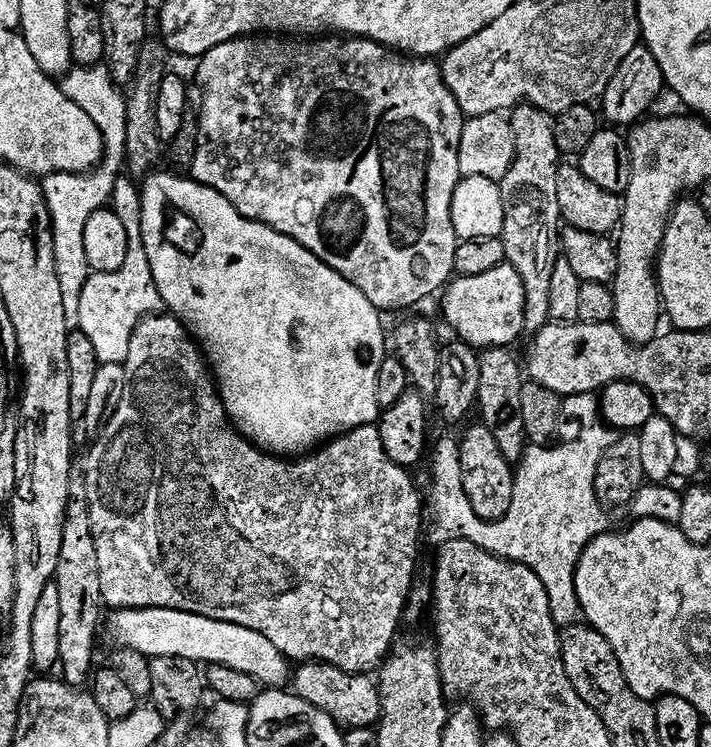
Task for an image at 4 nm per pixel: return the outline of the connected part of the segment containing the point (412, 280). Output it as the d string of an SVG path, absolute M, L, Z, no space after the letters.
M249 34L240 37L239 40L222 42L222 46L214 46L214 50L210 50L206 55L199 57L198 64L200 64L200 69L196 72L196 80L200 83L200 112L198 111L200 129L196 139L196 153L190 173L191 179L200 184L205 184L207 188L212 188L218 194L222 194L234 206L234 210L238 210L238 214L242 214L248 220L257 220L258 223L265 224L267 228L272 228L284 236L289 236L294 242L298 242L303 248L310 250L310 254L314 254L326 266L330 266L335 272L342 274L342 278L346 278L354 286L358 286L358 290L362 290L362 294L366 294L366 298L375 308L387 310L387 308L400 308L403 304L416 304L419 300L434 295L436 291L437 295L453 279L454 254L456 253L458 237L452 221L452 198L454 190L462 178L458 166L458 146L462 138L466 117L461 112L458 102L450 94L450 90L444 85L442 68L439 63L428 58L413 58L391 48L385 48L383 44L376 44L372 40L359 38L312 38L305 42L300 38L281 38L276 34Z

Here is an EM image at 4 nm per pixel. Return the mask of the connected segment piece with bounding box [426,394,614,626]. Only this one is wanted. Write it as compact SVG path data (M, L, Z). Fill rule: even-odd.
M589 394L587 396L569 396L567 397L566 404L572 408L588 408L584 412L584 429L580 432L580 437L577 440L572 440L569 444L564 444L561 448L557 446L536 446L531 450L525 451L524 455L520 457L518 461L518 467L514 472L514 479L516 485L514 486L514 494L512 495L512 501L510 502L510 508L508 513L502 517L501 520L483 520L478 518L478 514L474 514L474 510L470 506L470 502L466 498L464 493L464 487L462 486L462 478L458 475L458 452L455 447L448 448L448 444L444 440L440 440L436 445L433 443L430 448L430 456L432 452L432 489L429 490L428 496L426 492L426 504L432 507L432 540L433 545L439 546L450 542L451 540L465 540L466 542L474 542L474 546L482 546L482 550L486 550L490 554L495 556L501 556L504 560L512 560L516 564L526 566L530 570L534 570L534 574L538 574L538 578L542 578L542 586L546 586L548 591L548 598L550 600L550 610L552 611L552 617L556 619L557 625L567 626L577 623L581 619L582 613L580 611L580 603L578 602L578 594L576 593L576 587L574 586L574 578L576 577L576 564L580 561L580 556L584 552L584 548L591 540L603 536L605 532L609 531L610 524L608 524L609 513L605 511L600 503L600 499L596 497L596 491L594 490L594 482L596 481L596 464L602 458L602 454L607 448L614 443L613 429L607 427L603 420L600 419L600 405L595 395Z

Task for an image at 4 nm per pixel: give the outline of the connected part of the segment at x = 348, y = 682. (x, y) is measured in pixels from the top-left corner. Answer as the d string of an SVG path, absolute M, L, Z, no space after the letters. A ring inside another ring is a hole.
M304 662L291 673L290 688L310 706L322 710L341 729L370 728L380 723L380 690L371 675L347 672L333 664Z

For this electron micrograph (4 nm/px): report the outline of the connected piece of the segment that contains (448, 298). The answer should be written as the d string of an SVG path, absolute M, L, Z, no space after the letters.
M507 262L495 264L486 274L456 276L443 289L444 320L457 332L459 339L477 350L508 348L519 336L525 335L524 307L526 290L518 270Z

